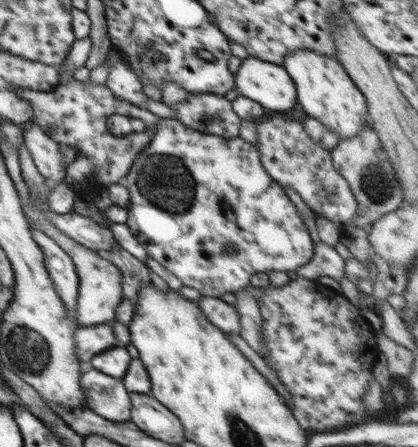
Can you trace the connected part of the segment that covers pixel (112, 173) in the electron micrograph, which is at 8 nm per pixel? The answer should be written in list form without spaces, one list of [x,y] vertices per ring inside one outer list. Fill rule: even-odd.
[[[74,80],[66,85],[58,85],[54,91],[39,92],[26,88],[18,88],[16,95],[27,100],[33,109],[33,123],[57,143],[73,147],[81,156],[93,163],[91,185],[96,190],[104,190],[110,185],[122,182],[122,178],[129,173],[134,159],[142,152],[156,134],[156,124],[162,118],[152,114],[149,110],[140,109],[136,104],[120,100],[102,84],[94,82],[79,82]],[[122,114],[128,118],[142,120],[146,129],[140,136],[123,136],[116,138],[106,130],[106,122],[110,116]]]

